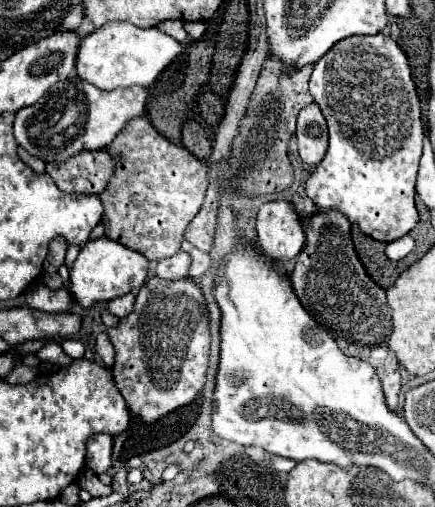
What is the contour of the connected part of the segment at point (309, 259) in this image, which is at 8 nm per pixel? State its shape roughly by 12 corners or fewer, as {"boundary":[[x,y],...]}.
{"boundary":[[346,216],[302,222],[290,274],[344,354],[374,366],[398,412],[386,292],[368,278]]}

